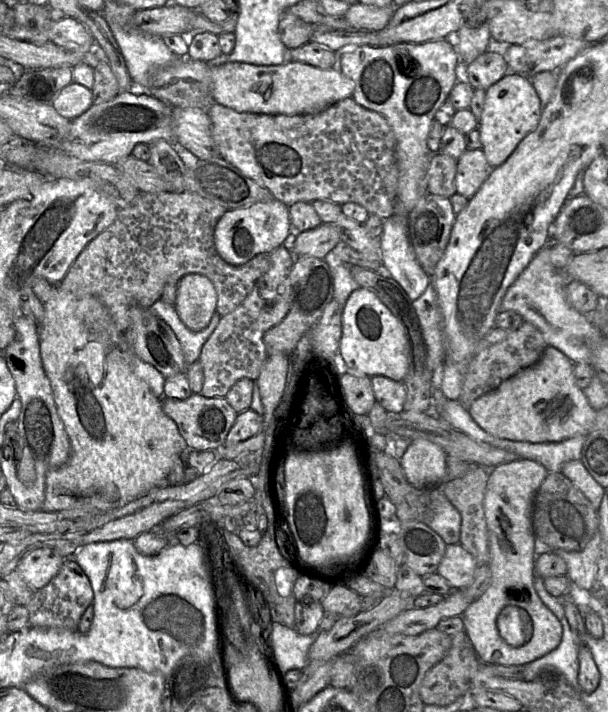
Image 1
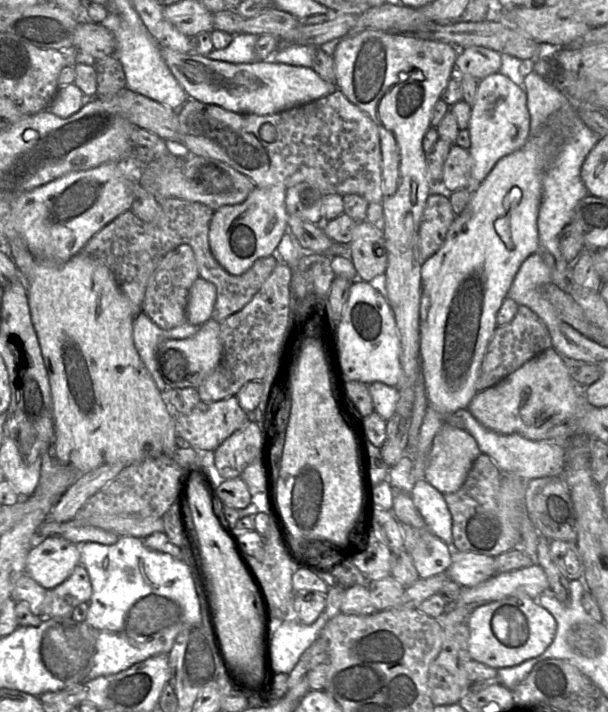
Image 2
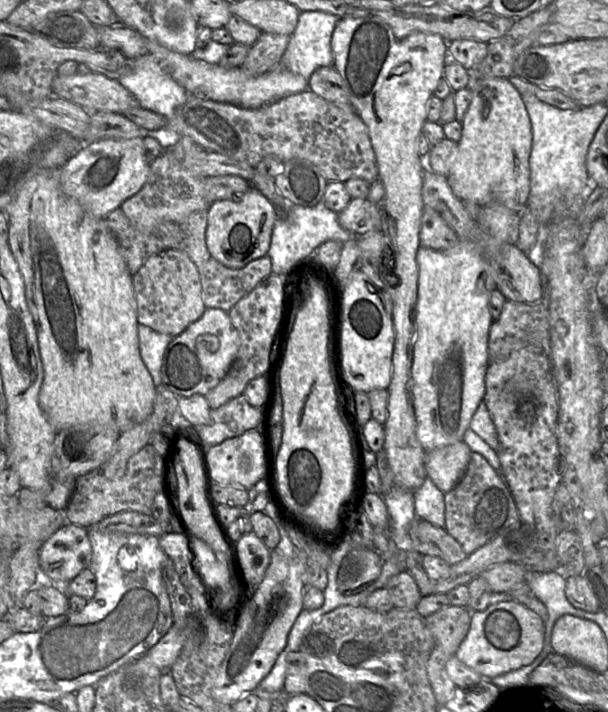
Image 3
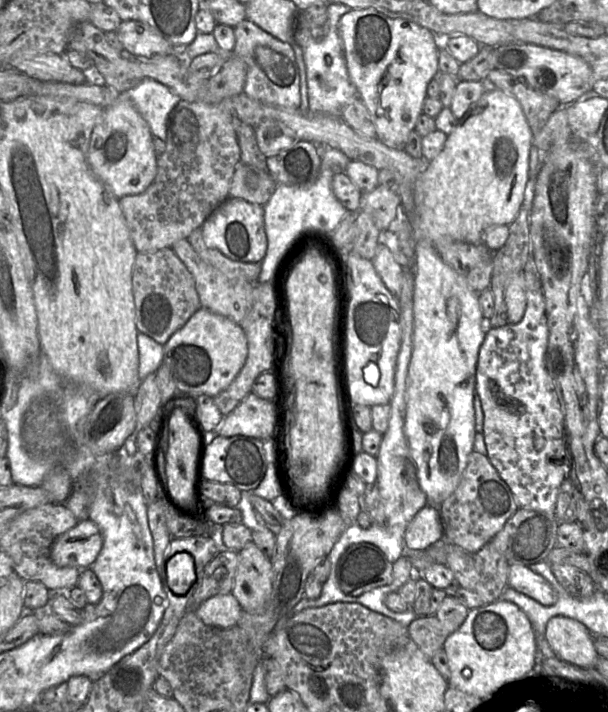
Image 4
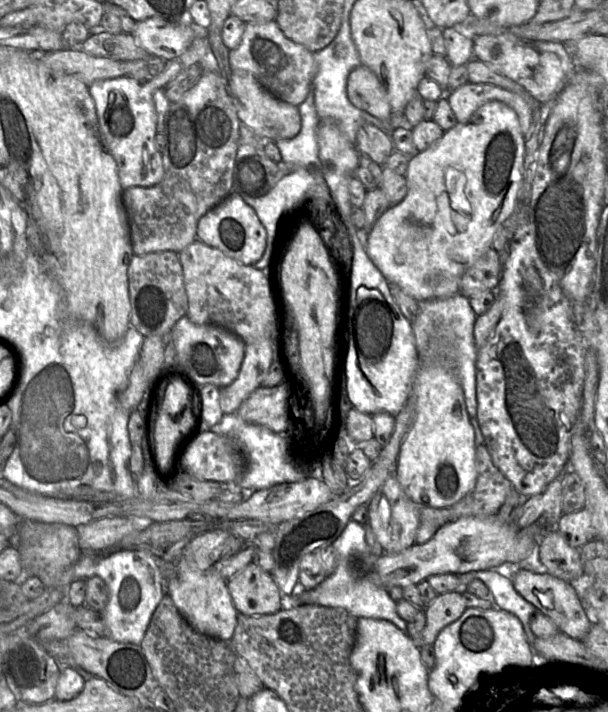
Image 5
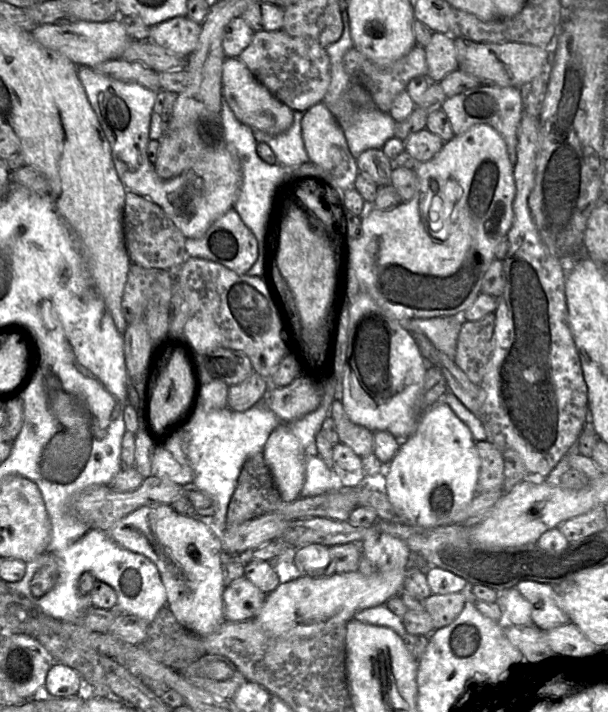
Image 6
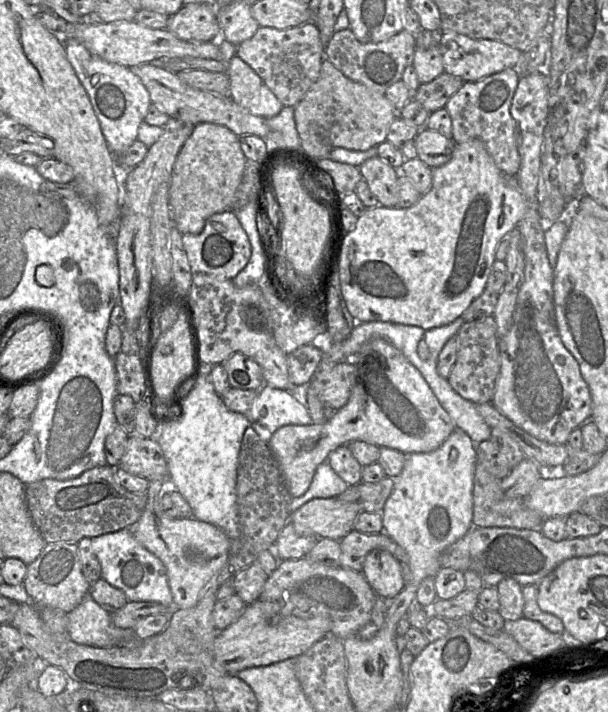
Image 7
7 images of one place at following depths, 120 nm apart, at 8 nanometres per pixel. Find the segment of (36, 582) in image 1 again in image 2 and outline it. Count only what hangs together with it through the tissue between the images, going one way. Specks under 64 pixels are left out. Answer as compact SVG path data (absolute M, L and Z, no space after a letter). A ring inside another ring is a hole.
M52 536L30 549L26 560L26 573L49 590L63 583L78 565L79 545Z

